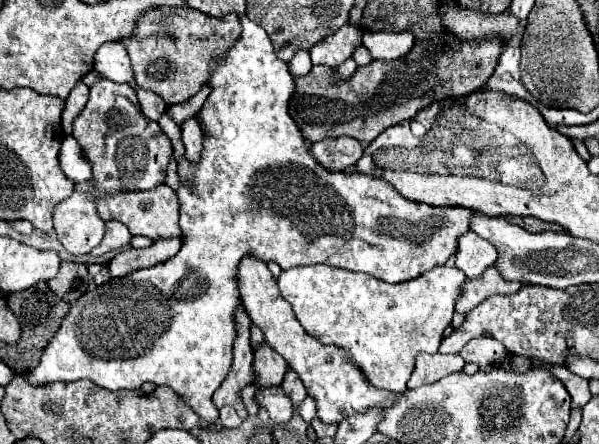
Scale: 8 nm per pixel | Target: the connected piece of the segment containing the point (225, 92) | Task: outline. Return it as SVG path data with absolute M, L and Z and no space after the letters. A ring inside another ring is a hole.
M247 16L241 18L241 26L243 26L243 34L241 38L233 44L233 48L225 54L223 60L219 60L211 72L209 78L209 86L213 88L209 98L205 100L203 108L197 114L197 120L203 126L203 154L201 154L201 162L199 164L191 164L185 158L179 162L179 178L181 178L181 188L177 190L177 198L181 204L181 220L179 226L183 228L183 246L181 250L167 260L165 264L157 264L153 268L145 268L145 270L137 270L129 276L111 280L103 286L97 286L95 290L89 290L87 294L83 294L75 304L71 304L71 312L65 316L65 320L61 322L57 334L53 336L53 340L49 342L49 346L45 348L43 356L41 356L41 364L35 370L29 370L25 374L25 378L33 384L33 386L43 386L43 384L51 384L51 382L75 382L81 378L87 378L91 382L95 382L101 388L107 390L137 390L141 384L145 382L153 382L157 386L171 386L179 396L183 396L193 410L205 418L207 422L215 422L219 418L217 408L211 402L213 392L217 390L217 386L221 386L225 374L229 374L229 366L233 362L233 338L235 338L235 318L233 318L233 310L241 304L239 298L239 290L237 290L237 266L241 262L241 258L251 252L253 256L257 256L263 262L277 262L281 268L293 268L299 264L327 264L333 268L343 268L349 272L365 272L371 274L383 282L403 282L403 280L413 280L421 274L425 274L427 270L441 266L449 260L451 254L455 254L457 250L457 238L469 230L469 218L473 216L473 210L467 208L459 208L459 206L445 206L445 208L435 208L429 204L417 204L413 200L403 198L389 182L381 180L381 178L373 178L367 174L359 174L359 172L331 172L327 168L323 168L313 156L311 156L311 148L307 148L305 140L301 138L301 130L295 126L291 114L289 114L289 102L291 96L295 94L295 80L287 70L287 64L281 62L271 46L271 40L267 36L267 32L251 22ZM185 182L195 184L195 190L189 190L189 186Z

